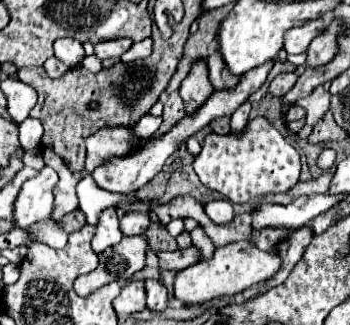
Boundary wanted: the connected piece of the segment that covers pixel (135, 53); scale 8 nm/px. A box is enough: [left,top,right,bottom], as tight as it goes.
[121,41,151,63]

